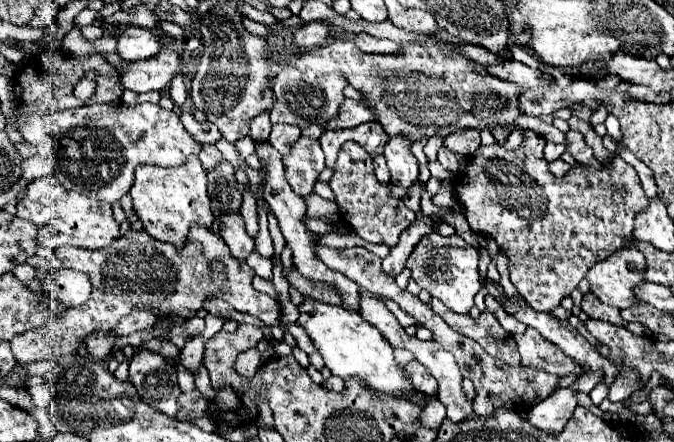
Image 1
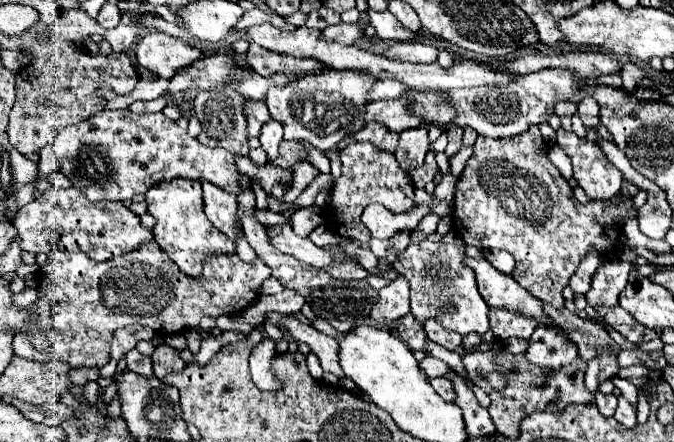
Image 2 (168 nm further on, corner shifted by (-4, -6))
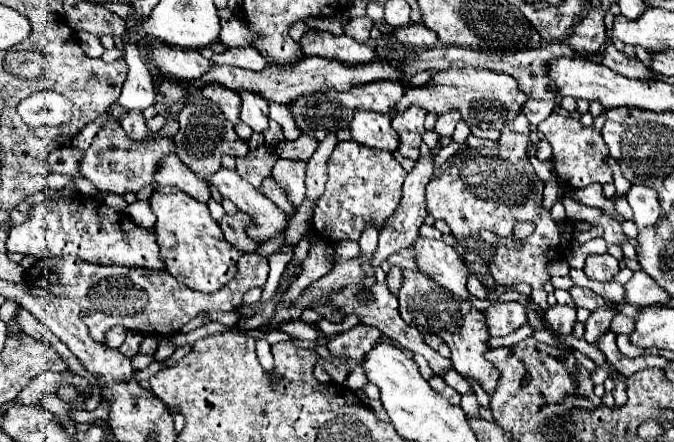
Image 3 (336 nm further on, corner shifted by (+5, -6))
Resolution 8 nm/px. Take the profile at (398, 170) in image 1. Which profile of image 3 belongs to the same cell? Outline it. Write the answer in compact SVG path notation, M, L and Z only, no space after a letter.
M413 105L413 109L407 109L403 115L393 117L393 129L399 135L397 151L403 157L409 157L415 161L419 159L421 137L425 133L423 121L425 121L425 111L421 107L415 107L415 105Z

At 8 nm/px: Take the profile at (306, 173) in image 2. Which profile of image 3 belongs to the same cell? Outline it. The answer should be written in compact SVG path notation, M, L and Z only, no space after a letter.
M301 135L295 141L281 141L275 145L277 155L283 159L291 159L291 161L309 161L311 155L317 149L317 141L313 141L313 137L309 135Z

